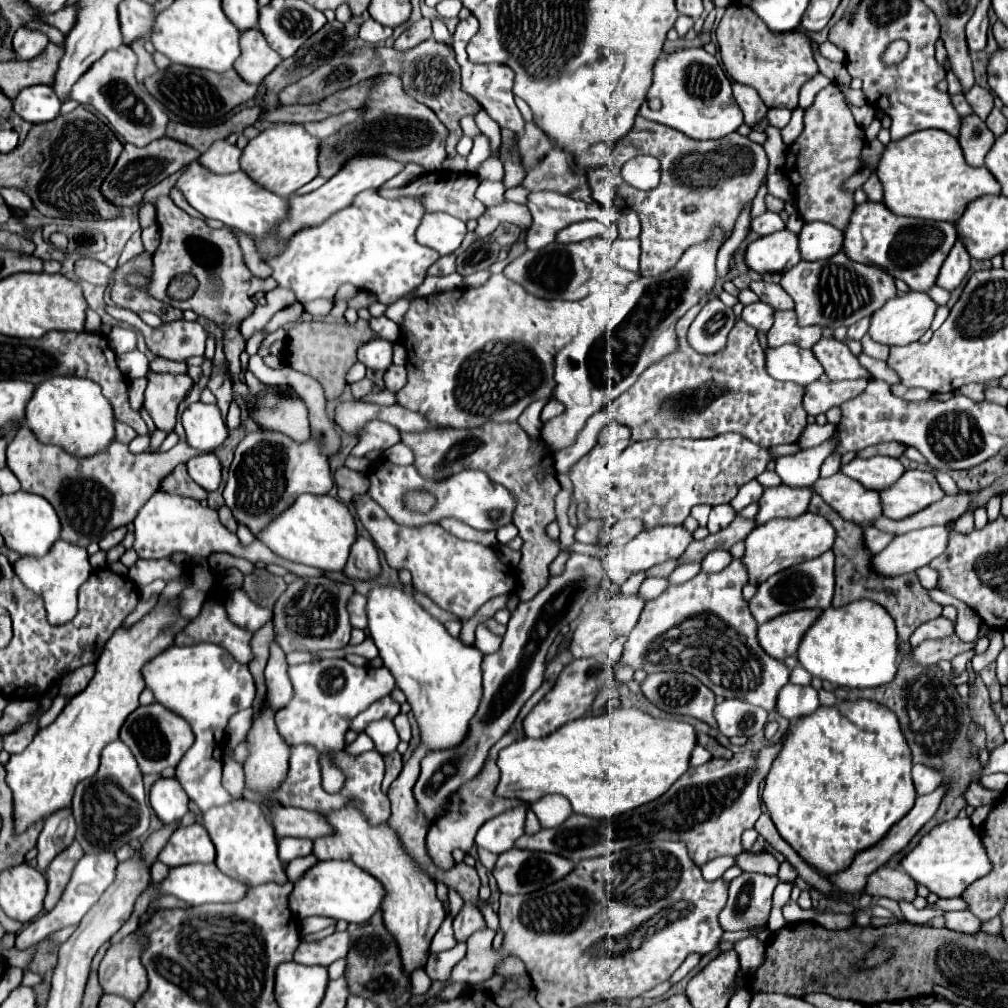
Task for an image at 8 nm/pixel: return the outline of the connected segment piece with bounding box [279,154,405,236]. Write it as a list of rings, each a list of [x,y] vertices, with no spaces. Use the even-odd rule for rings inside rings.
[[[379,154],[353,156],[351,160],[347,160],[341,166],[341,170],[335,176],[331,176],[315,192],[305,194],[305,196],[291,196],[291,222],[283,222],[283,226],[279,226],[281,228],[279,234],[281,236],[293,234],[295,230],[299,230],[299,226],[317,226],[319,222],[327,220],[331,214],[335,214],[341,208],[349,206],[359,192],[363,192],[363,190],[377,190],[389,178],[397,176],[403,168],[405,168],[405,162],[399,162],[399,160],[393,160],[393,158],[387,158],[387,156],[379,156]]]

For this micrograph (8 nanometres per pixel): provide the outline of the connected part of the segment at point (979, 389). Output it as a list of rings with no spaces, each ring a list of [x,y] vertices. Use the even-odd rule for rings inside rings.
[[[967,384],[967,386],[961,386],[957,392],[969,396],[973,400],[983,400],[983,388],[985,388],[983,384]]]

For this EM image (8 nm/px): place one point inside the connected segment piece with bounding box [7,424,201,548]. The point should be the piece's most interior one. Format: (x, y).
(108, 488)

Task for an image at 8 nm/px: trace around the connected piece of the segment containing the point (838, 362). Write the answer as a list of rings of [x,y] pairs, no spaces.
[[[821,338],[813,344],[813,354],[823,366],[829,380],[845,380],[845,378],[861,378],[869,376],[867,370],[857,362],[857,358],[851,354],[851,350],[845,346],[845,342]]]

